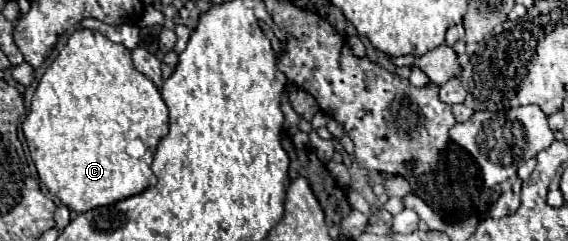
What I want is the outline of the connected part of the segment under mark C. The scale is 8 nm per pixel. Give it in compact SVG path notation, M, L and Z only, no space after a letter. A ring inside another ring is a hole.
M77 29L67 39L59 57L41 77L31 101L31 111L23 121L23 133L41 183L51 195L59 197L63 205L77 213L111 205L153 187L157 177L151 171L151 163L155 149L167 131L167 105L155 83L133 67L131 51L127 47L113 43L91 29Z

